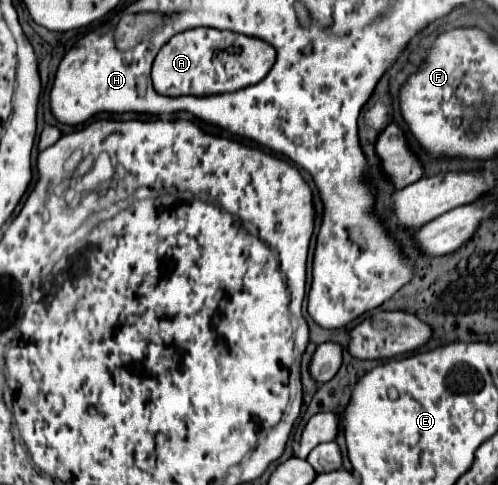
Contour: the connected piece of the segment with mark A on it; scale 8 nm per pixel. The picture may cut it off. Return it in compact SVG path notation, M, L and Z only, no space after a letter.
M194 27L174 35L158 53L152 67L152 83L156 93L166 97L208 97L216 93L230 93L256 85L274 65L276 51L262 39L220 31L212 27Z

